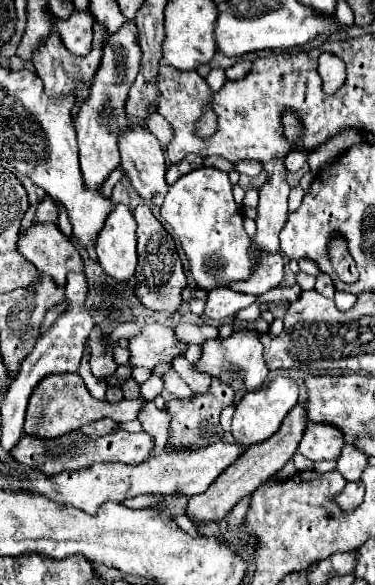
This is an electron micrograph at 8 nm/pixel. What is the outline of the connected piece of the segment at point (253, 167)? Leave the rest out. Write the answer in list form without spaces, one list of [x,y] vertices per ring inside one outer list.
[[[239,161],[239,163],[235,163],[235,171],[245,173],[249,177],[257,177],[263,171],[263,165],[257,161]]]

